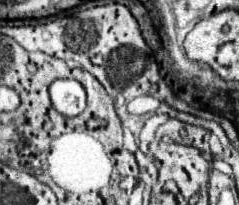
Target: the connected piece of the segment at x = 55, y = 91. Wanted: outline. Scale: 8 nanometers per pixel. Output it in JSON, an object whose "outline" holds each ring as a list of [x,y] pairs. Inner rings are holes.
{"outline":[[[54,80],[49,86],[49,96],[62,116],[78,116],[86,108],[86,92],[78,80]]]}

